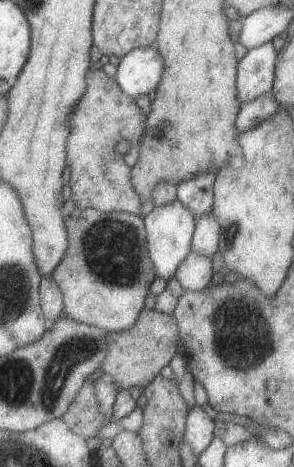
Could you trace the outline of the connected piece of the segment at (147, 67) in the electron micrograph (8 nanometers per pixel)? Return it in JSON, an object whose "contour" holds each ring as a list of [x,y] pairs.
{"contour":[[[158,46],[137,48],[122,59],[117,79],[128,94],[139,98],[141,95],[151,95],[153,91],[157,93],[161,82],[166,77],[166,69],[167,60]]]}

